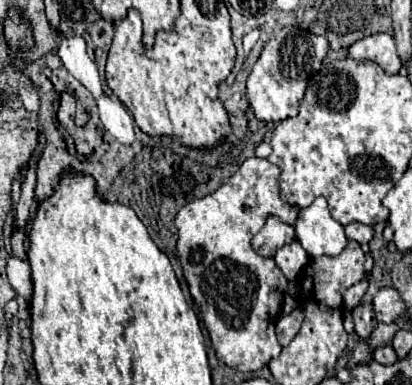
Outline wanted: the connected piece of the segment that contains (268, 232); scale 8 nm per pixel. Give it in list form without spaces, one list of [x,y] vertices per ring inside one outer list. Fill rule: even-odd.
[[[276,217],[268,219],[268,223],[262,227],[262,231],[252,239],[252,247],[266,257],[272,257],[274,251],[278,247],[282,247],[284,243],[294,241],[294,227],[288,227],[284,223],[280,223]]]

